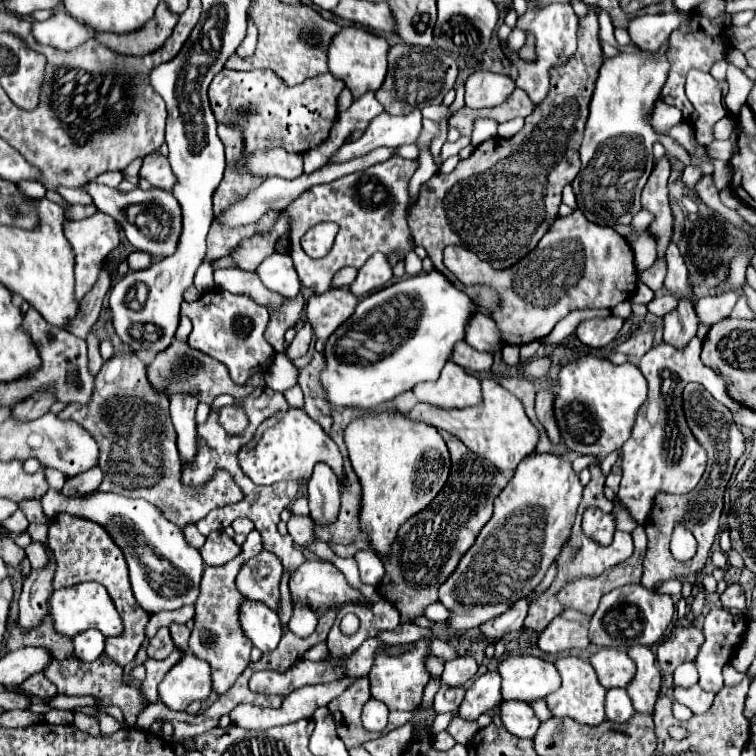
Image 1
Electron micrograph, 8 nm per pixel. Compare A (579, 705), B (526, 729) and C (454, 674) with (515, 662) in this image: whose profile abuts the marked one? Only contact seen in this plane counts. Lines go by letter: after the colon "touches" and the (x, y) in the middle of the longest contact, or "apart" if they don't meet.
A: touches (561, 680)
B: touches (518, 701)
C: apart

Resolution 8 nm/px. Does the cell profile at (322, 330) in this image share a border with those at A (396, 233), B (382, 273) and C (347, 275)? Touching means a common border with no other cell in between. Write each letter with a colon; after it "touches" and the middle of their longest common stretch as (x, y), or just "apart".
A: touches (321, 293)
B: touches (353, 293)
C: touches (339, 287)

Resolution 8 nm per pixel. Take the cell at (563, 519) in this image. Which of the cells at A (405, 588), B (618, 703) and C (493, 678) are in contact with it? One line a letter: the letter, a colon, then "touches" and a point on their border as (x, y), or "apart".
A: touches (474, 542)
B: apart
C: apart

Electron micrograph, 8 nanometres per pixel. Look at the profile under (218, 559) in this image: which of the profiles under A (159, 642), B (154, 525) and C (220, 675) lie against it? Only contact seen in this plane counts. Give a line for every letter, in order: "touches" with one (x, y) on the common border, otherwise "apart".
A: apart
B: touches (202, 557)
C: touches (228, 562)

